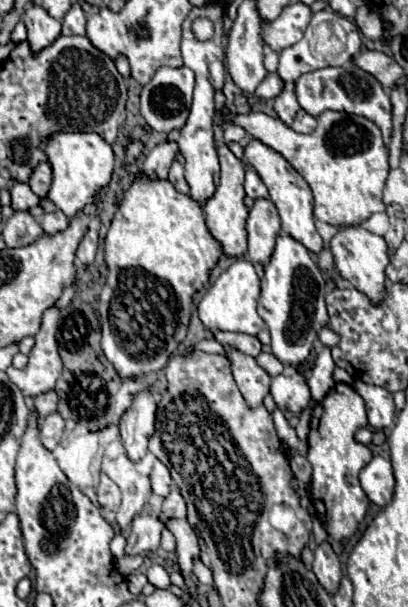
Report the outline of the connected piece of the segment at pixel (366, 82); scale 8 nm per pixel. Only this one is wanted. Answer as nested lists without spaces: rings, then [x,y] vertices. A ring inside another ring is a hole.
[[[342,65],[342,67],[324,67],[312,73],[304,73],[300,81],[296,81],[296,95],[300,107],[310,113],[312,117],[318,117],[320,113],[332,109],[332,111],[346,111],[352,115],[362,115],[370,121],[374,121],[384,135],[384,141],[390,141],[392,133],[392,103],[390,97],[384,93],[382,85],[362,69],[356,69],[354,65]]]

